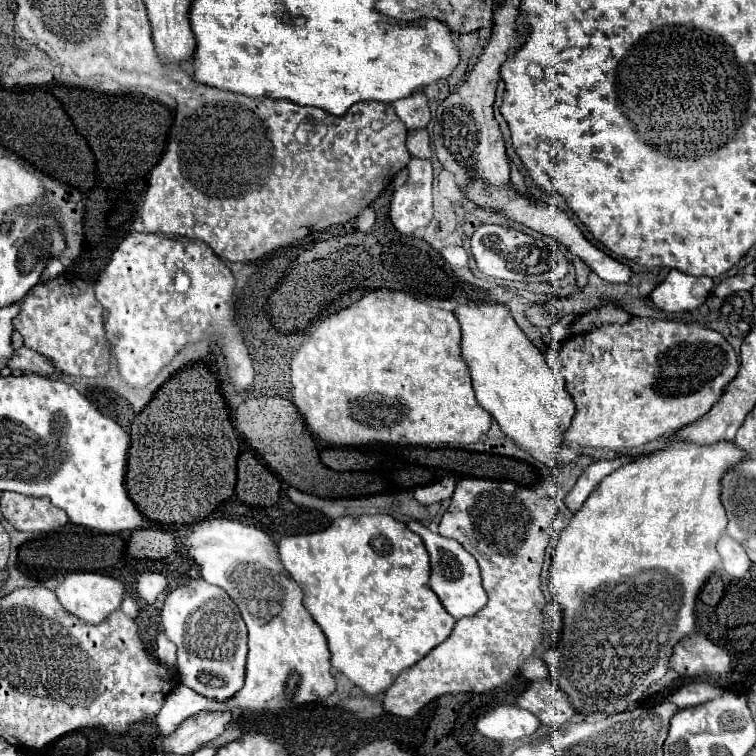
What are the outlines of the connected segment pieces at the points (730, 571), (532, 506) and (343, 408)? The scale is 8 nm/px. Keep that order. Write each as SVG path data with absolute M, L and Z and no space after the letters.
M722 536L718 540L718 554L722 556L722 566L724 566L724 572L730 576L730 578L742 578L748 568L750 568L750 558L744 550L742 544L738 544L736 540L732 540L730 536Z
M462 478L456 482L456 490L448 510L444 512L438 532L444 538L452 538L462 544L466 552L470 552L480 570L482 570L482 586L488 594L488 604L474 616L458 620L452 634L446 642L436 646L426 658L418 662L418 666L410 666L398 674L394 684L384 692L384 708L402 718L412 718L422 706L432 702L444 694L458 694L458 692L474 692L482 694L512 682L518 674L524 660L535 656L553 643L547 633L551 630L551 622L544 616L546 598L540 588L540 570L544 564L544 554L548 546L548 532L556 526L554 516L556 506L548 500L538 496L530 488L518 488L512 482L496 482L484 478Z
M392 290L370 292L362 300L354 302L350 308L322 320L320 326L314 330L314 334L298 348L298 352L294 354L292 364L290 364L290 382L292 382L292 396L294 396L292 402L298 406L300 414L306 418L306 424L310 426L312 432L322 440L332 440L332 444L336 444L336 446L360 446L360 444L370 444L370 442L384 442L384 444L390 442L390 444L402 444L402 446L410 444L410 446L442 449L456 446L456 444L476 443L482 434L486 434L490 430L492 418L476 402L468 364L462 362L464 358L462 358L462 350L460 350L460 338L462 338L460 324L452 312L432 308L432 306L418 302L402 292L392 292Z

